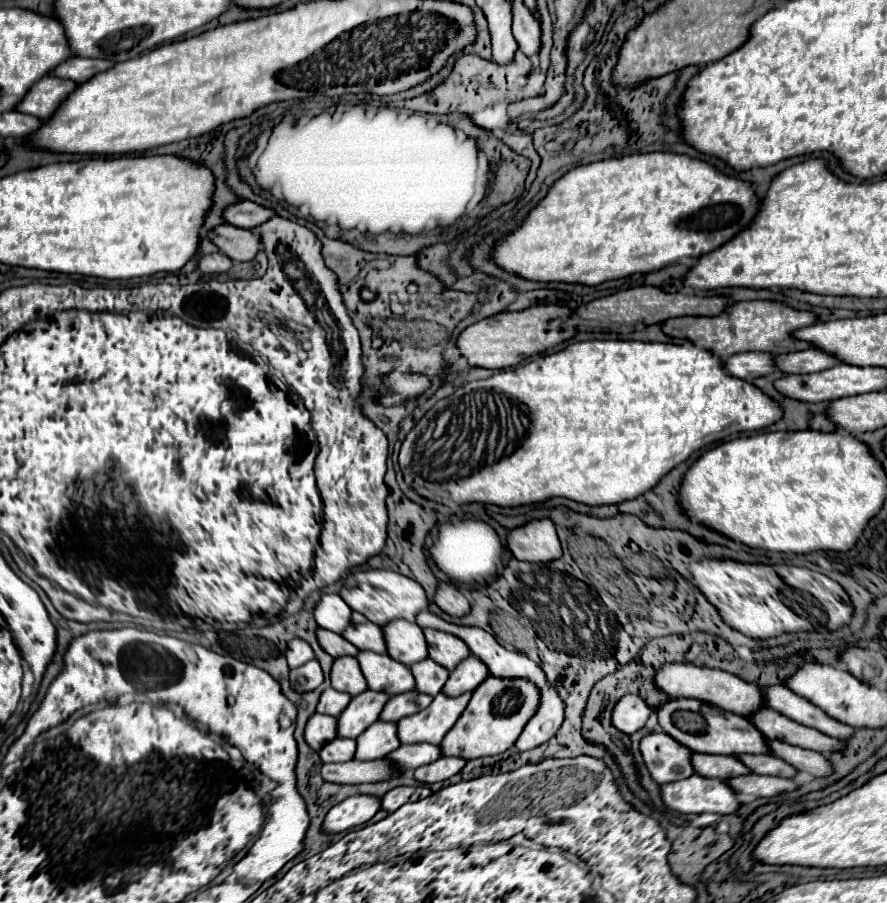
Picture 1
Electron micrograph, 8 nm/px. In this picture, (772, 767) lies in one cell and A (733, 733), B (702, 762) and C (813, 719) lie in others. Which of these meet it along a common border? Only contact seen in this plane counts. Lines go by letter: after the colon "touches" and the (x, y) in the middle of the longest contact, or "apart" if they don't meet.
A: touches (753, 754)
B: touches (744, 764)
C: apart

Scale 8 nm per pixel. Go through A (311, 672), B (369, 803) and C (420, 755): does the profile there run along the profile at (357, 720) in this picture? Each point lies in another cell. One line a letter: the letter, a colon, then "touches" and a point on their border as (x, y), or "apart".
A: apart
B: apart
C: apart

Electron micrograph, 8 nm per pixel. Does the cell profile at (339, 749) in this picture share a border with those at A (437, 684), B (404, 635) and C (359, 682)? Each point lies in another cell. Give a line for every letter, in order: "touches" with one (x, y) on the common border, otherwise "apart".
A: apart
B: apart
C: apart

